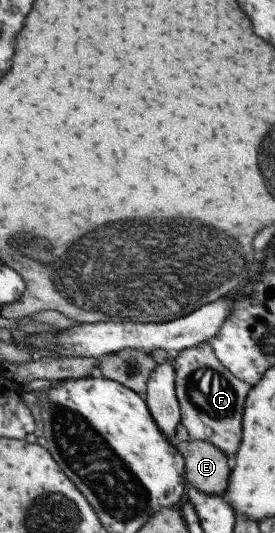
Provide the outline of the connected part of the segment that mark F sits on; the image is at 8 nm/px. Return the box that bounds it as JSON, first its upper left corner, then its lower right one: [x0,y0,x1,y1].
[174,342,251,455]

